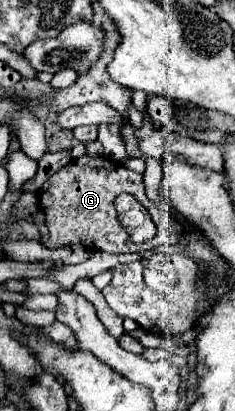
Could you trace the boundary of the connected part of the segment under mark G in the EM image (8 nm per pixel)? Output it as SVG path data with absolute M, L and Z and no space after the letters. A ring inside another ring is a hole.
M104 156L80 157L64 165L60 171L50 175L42 189L38 191L40 209L46 215L46 227L50 231L50 239L46 241L46 247L62 247L62 245L84 245L86 249L94 251L106 251L106 253L138 253L144 249L154 249L162 243L176 243L178 241L178 217L170 217L168 211L160 209L146 197L142 175L124 167L122 163L110 161ZM130 191L136 195L136 199L150 211L154 225L156 225L156 237L146 243L132 243L128 233L122 229L122 225L116 219L114 199Z

